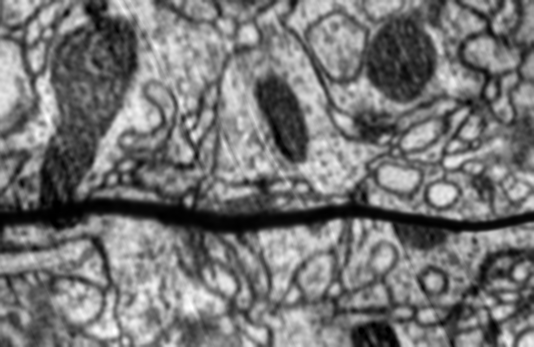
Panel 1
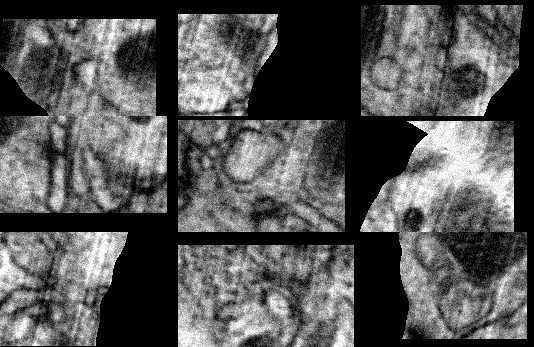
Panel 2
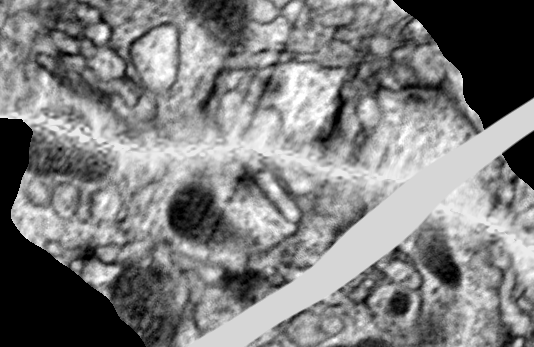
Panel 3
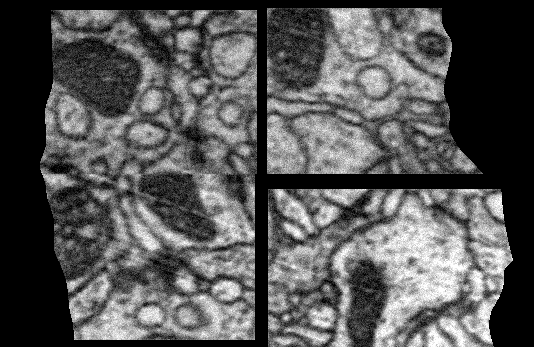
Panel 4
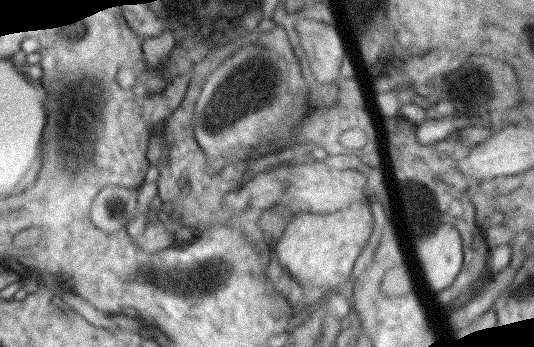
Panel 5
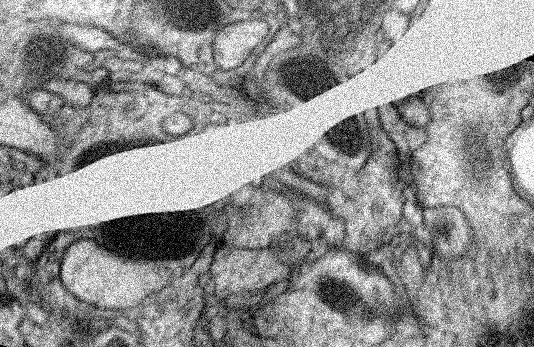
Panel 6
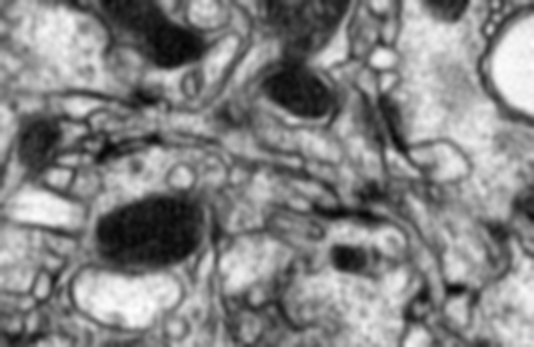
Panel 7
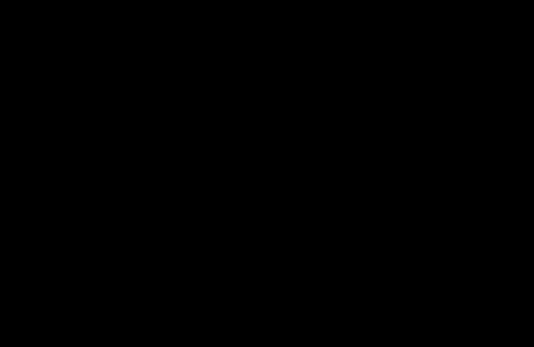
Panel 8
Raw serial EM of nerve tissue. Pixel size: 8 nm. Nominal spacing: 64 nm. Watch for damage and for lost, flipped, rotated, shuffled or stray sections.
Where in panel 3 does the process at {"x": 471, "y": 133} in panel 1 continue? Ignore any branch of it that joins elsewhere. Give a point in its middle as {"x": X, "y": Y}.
{"x": 65, "y": 43}

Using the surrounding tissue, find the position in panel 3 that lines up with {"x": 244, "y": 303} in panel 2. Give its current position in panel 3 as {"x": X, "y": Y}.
{"x": 364, "y": 280}

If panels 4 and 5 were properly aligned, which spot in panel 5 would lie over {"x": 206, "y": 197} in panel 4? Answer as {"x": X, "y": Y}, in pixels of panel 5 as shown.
{"x": 247, "y": 121}

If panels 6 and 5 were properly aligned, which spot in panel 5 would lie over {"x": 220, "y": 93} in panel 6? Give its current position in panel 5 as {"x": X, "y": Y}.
{"x": 330, "y": 117}

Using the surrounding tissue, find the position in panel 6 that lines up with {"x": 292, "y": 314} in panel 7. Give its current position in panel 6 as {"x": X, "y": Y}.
{"x": 259, "y": 323}

